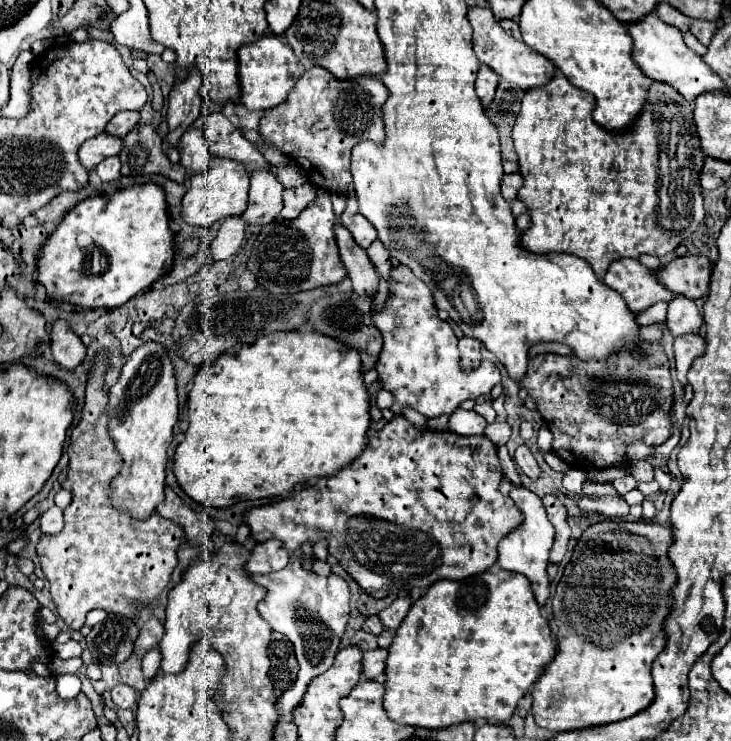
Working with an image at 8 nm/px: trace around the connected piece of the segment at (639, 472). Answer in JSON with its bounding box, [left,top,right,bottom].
[631,460,654,482]

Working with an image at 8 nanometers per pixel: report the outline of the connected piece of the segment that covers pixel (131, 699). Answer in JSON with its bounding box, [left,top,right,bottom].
[111,685,135,709]

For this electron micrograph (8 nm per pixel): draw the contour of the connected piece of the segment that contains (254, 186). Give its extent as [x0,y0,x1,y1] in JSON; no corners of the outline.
[241,171,283,225]

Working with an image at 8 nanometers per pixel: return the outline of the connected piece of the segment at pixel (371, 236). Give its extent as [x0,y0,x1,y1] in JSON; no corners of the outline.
[339,197,377,249]

